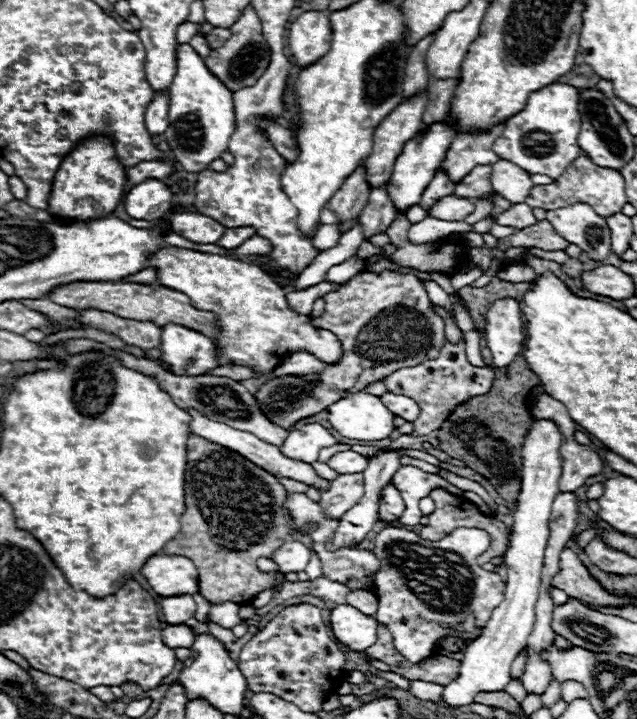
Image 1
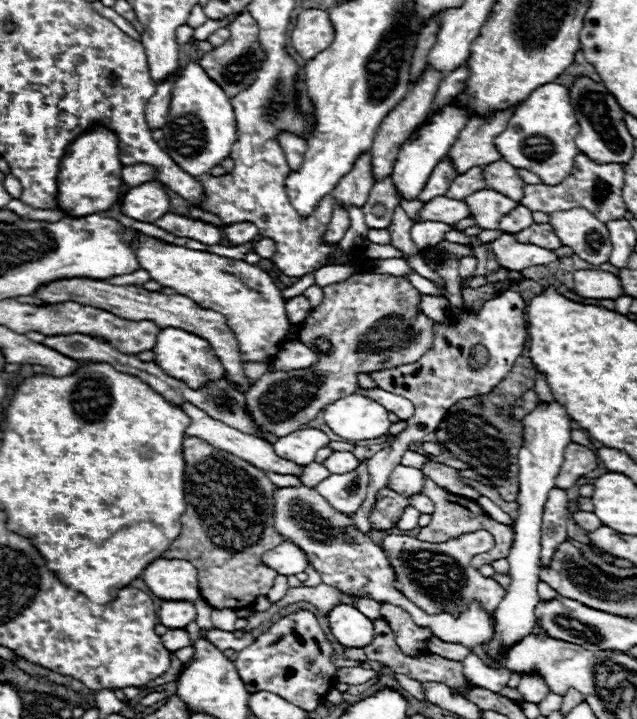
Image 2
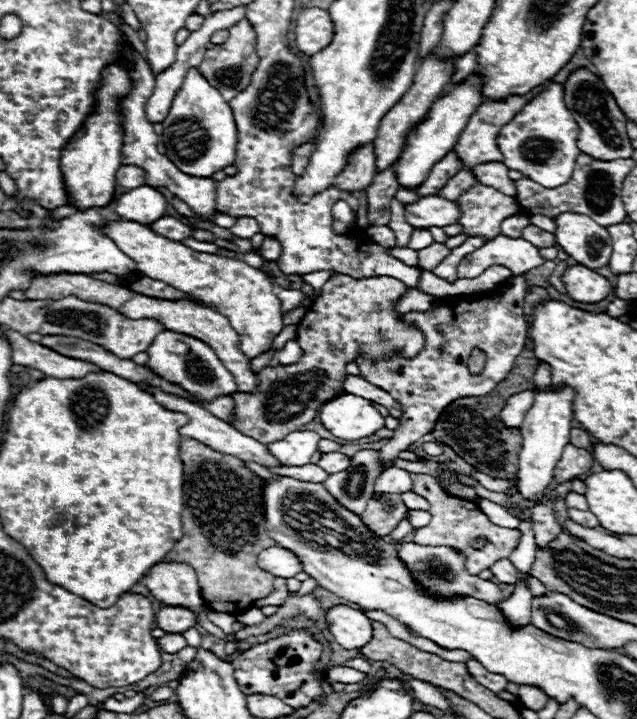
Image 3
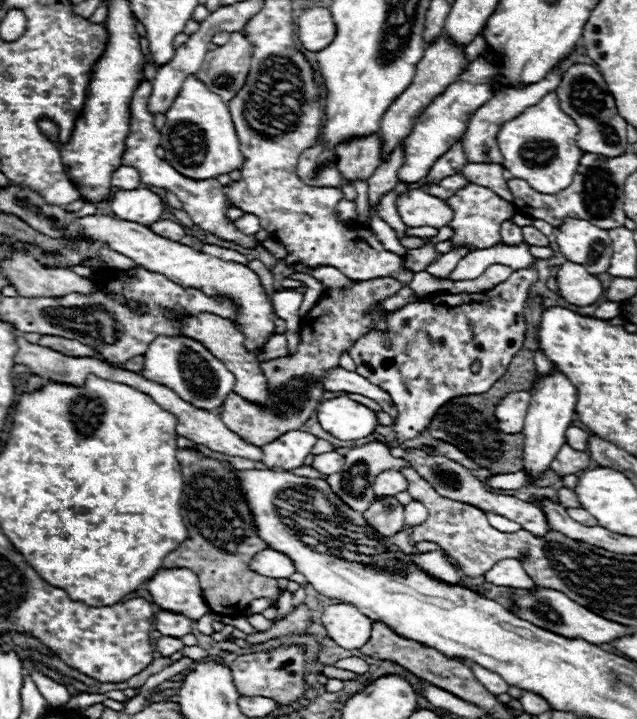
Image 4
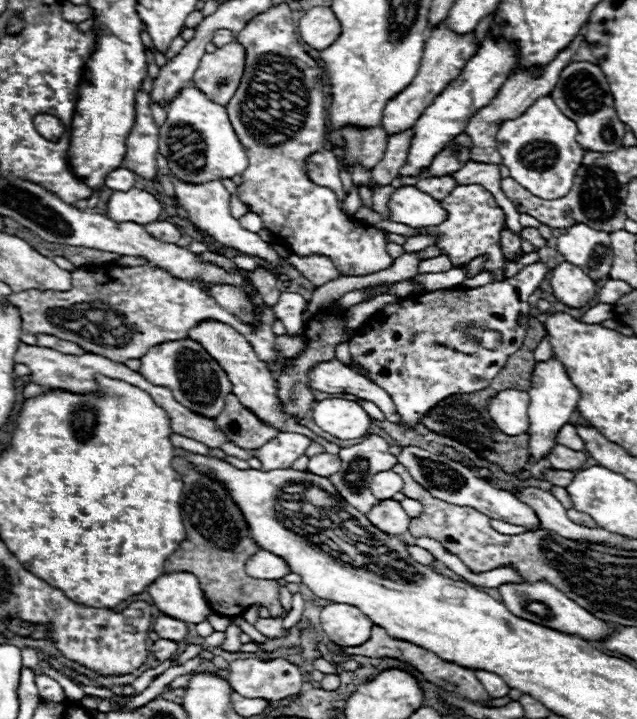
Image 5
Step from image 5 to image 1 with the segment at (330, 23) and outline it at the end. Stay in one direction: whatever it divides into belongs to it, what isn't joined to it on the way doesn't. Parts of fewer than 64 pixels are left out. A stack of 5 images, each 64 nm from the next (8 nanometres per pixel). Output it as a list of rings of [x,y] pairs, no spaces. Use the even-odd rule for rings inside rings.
[[[304,12],[290,26],[288,44],[300,66],[308,66],[324,56],[332,42],[332,28],[328,14],[324,12]]]

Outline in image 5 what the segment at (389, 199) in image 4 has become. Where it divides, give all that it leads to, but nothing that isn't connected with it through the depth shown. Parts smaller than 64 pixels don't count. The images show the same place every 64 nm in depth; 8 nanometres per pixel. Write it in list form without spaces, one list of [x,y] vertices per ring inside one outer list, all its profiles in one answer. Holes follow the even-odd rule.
[[[370,182],[370,188],[372,188],[372,206],[374,206],[374,210],[380,212],[382,216],[390,216],[388,198],[394,192],[394,188],[392,186],[376,186],[372,182]]]

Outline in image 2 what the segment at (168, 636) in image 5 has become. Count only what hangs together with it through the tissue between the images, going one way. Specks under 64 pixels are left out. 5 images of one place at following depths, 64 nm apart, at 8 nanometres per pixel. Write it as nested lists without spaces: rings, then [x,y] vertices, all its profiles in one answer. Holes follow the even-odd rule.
[[[164,600],[158,610],[158,618],[166,628],[186,628],[190,622],[194,622],[196,608],[190,602]]]

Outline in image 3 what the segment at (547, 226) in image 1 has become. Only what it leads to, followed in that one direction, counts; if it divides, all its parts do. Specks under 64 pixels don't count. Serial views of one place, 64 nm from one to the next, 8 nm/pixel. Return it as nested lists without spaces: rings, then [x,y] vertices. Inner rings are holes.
[[[528,226],[528,228],[524,228],[522,238],[528,240],[530,244],[536,244],[538,248],[548,248],[548,246],[554,246],[554,244],[556,244],[554,234],[548,234],[548,232],[544,232],[544,230],[536,228],[536,226]]]

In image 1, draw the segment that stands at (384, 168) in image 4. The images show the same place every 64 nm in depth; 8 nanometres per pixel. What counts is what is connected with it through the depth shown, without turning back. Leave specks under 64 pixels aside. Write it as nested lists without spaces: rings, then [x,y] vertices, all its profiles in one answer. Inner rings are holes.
[[[384,184],[380,188],[372,188],[368,204],[360,212],[360,222],[366,240],[372,234],[384,232],[394,222],[394,216],[396,216],[396,206],[392,206],[392,200],[388,196],[388,186]]]

